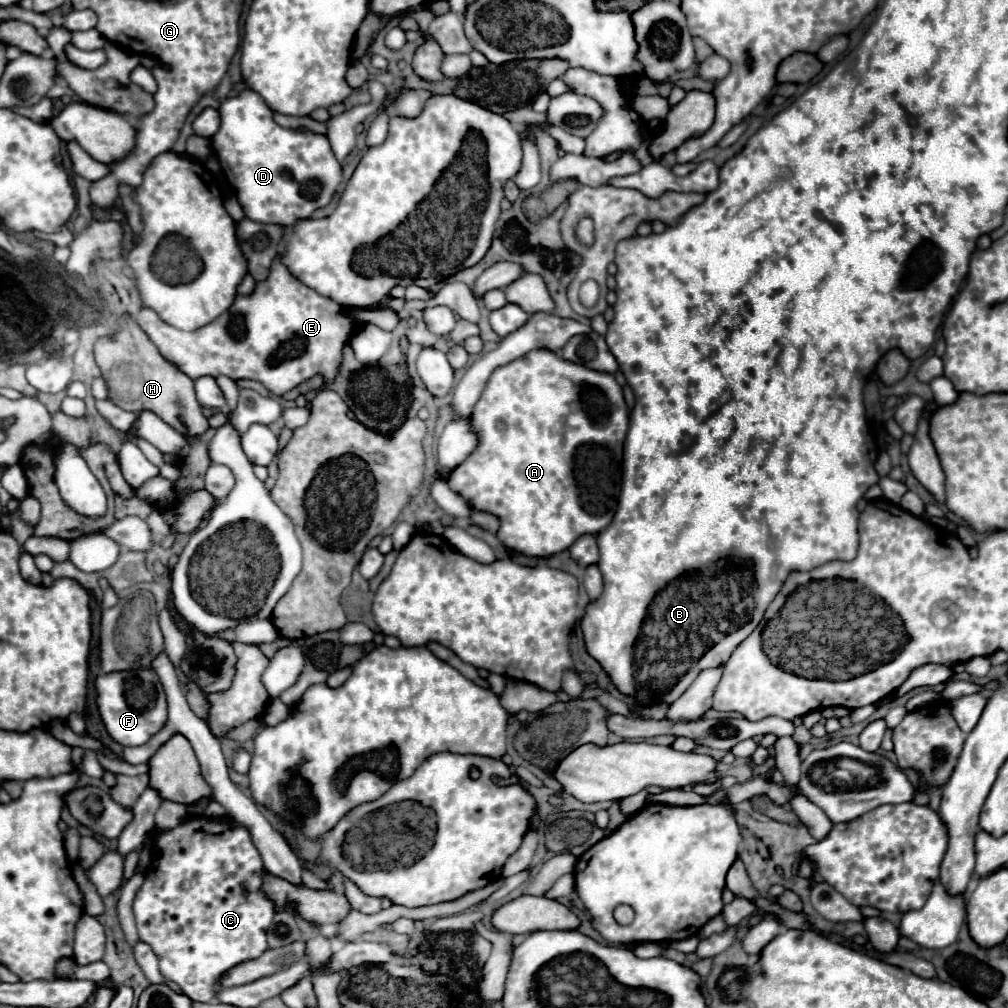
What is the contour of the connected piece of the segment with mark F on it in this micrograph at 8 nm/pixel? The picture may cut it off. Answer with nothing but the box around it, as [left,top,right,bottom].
[96,670,166,746]

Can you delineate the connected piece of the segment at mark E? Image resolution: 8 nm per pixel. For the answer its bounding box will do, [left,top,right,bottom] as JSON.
[136,254,362,396]

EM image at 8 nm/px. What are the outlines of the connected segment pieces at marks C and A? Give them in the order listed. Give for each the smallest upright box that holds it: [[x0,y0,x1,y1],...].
[[132,816,274,1002],[448,350,628,556]]

